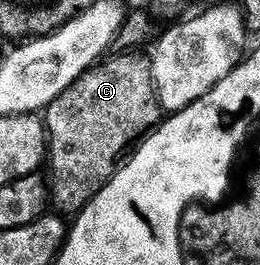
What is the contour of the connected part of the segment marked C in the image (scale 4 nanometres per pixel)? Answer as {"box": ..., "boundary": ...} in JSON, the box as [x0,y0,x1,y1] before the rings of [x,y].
{"box":[45,49,161,213],"boundary":[[[132,49],[99,59],[45,108],[45,175],[49,180],[50,202],[54,206],[56,203],[60,212],[75,213],[84,207],[111,180],[129,149],[160,122],[161,108],[151,76],[151,60],[138,53]]]}

